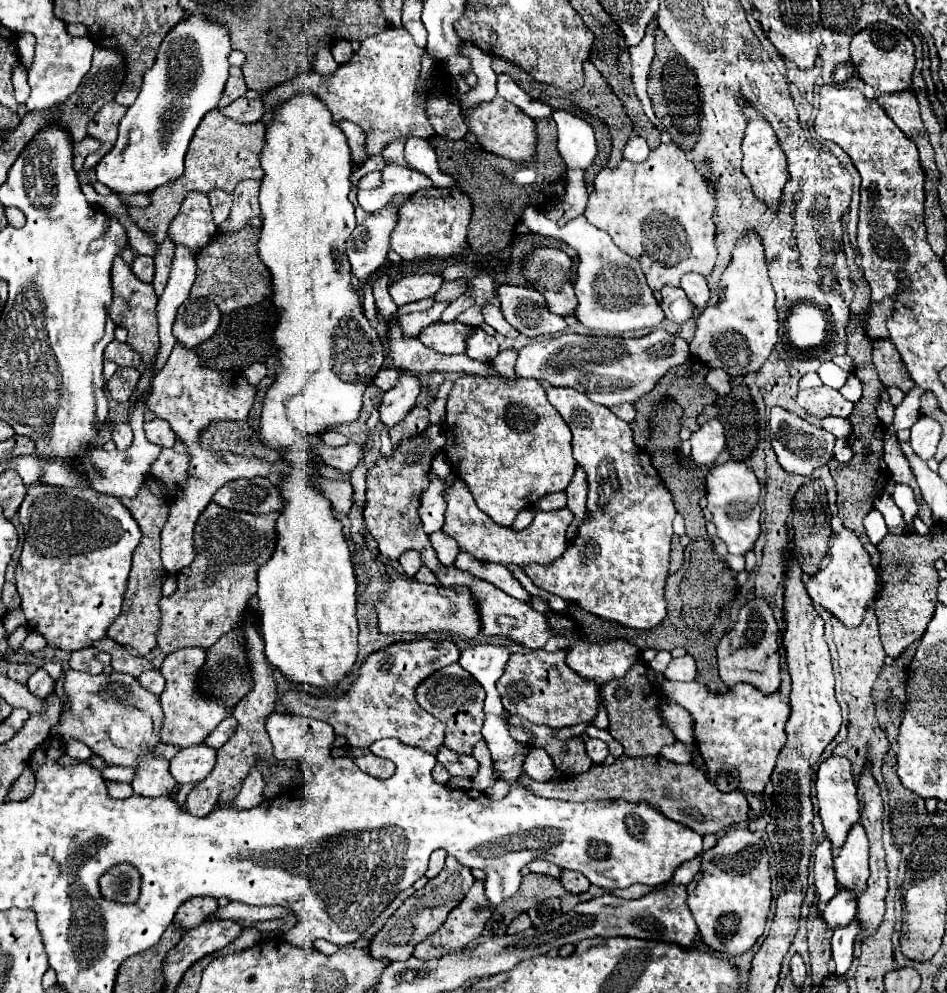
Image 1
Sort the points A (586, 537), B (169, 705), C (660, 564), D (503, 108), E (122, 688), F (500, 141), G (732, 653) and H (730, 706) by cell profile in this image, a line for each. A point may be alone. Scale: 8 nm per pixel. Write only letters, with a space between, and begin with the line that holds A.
A C
B
D F
E
G
H

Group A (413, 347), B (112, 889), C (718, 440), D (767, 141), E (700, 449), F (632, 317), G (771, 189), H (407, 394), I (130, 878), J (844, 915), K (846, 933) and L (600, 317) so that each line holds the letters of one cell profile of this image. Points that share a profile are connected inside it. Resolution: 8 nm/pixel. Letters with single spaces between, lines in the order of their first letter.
A
B I
C E
D G
F L
H
J
K

